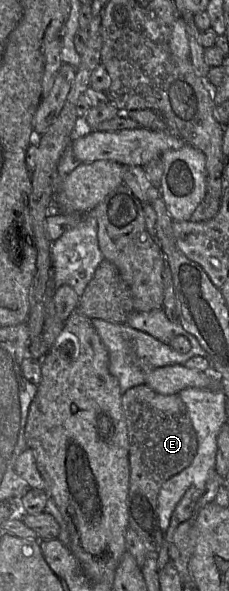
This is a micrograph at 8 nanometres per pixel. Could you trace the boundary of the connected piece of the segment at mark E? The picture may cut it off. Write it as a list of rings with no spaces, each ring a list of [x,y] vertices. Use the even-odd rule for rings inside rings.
[[[141,384],[123,392],[121,402],[129,439],[129,527],[137,532],[149,551],[158,552],[165,538],[165,531],[159,525],[157,513],[160,488],[169,478],[192,463],[198,448],[197,436],[187,408],[179,394],[163,395],[154,391],[147,384]]]

